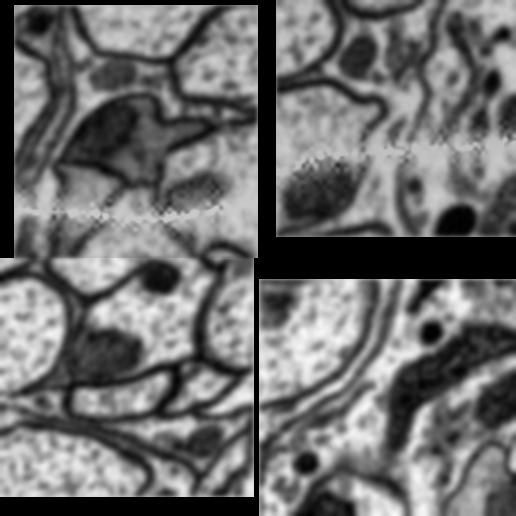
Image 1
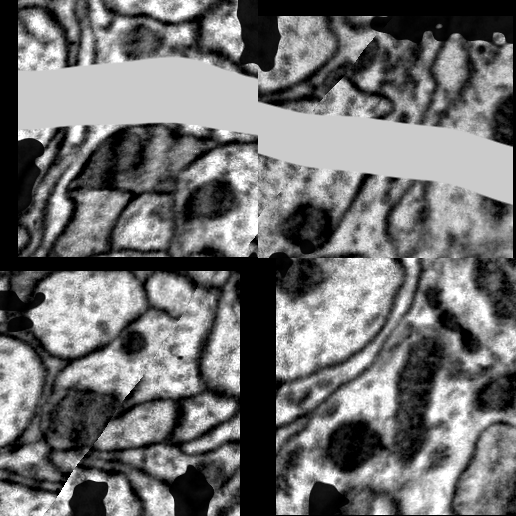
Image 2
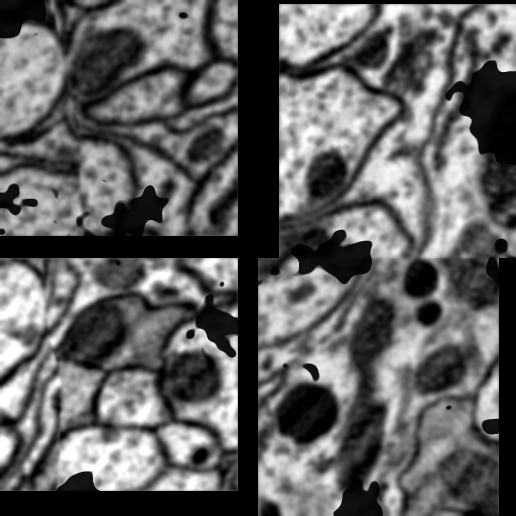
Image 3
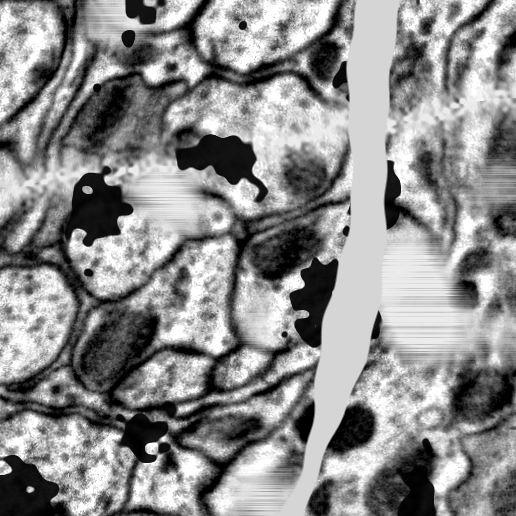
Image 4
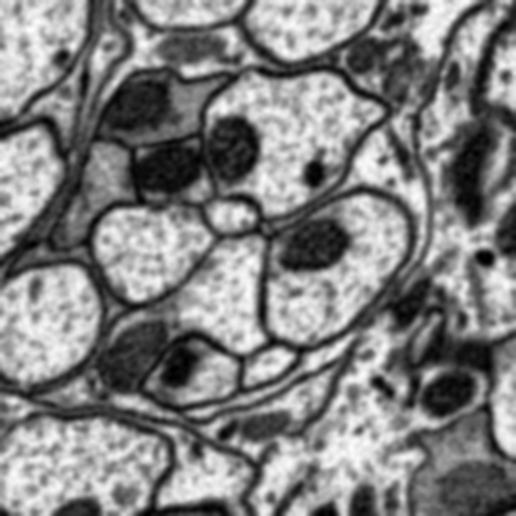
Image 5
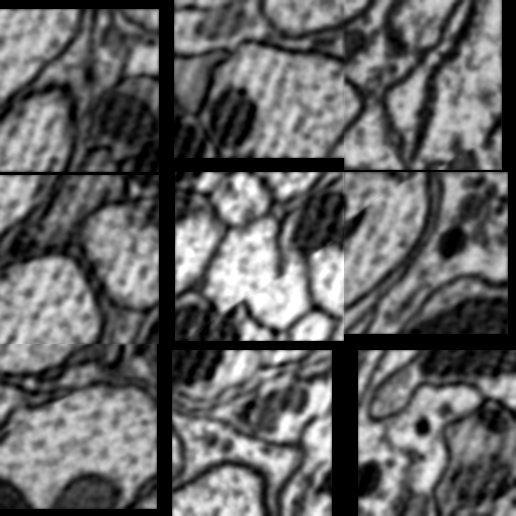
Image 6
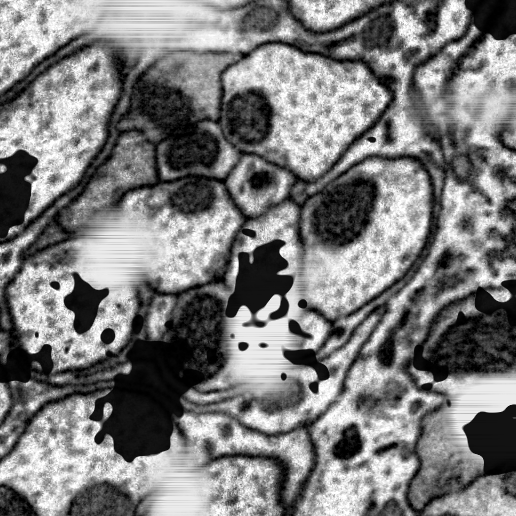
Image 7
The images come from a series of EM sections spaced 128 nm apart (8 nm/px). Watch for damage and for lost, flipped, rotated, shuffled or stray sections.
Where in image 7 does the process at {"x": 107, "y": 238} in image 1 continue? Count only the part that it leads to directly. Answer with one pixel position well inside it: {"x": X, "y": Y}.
{"x": 182, "y": 240}

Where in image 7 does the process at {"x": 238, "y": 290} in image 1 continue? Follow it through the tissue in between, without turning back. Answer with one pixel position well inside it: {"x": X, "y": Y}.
{"x": 364, "y": 232}

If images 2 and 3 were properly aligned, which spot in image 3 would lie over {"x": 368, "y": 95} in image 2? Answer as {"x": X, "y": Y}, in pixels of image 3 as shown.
{"x": 376, "y": 99}

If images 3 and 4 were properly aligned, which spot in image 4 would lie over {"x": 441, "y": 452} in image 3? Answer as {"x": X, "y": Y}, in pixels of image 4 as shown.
{"x": 500, "y": 475}

